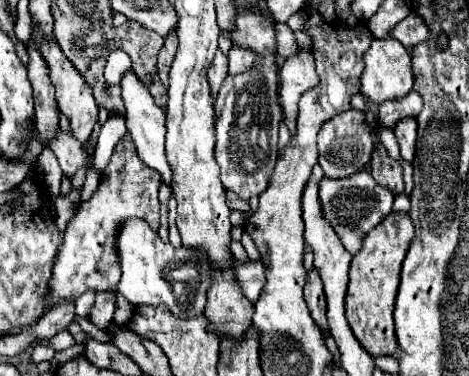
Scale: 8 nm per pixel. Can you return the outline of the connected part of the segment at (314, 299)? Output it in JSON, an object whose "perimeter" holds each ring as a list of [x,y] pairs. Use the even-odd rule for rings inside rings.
{"perimeter":[[[309,270],[307,272],[305,300],[307,300],[307,306],[309,306],[311,316],[317,322],[317,326],[323,332],[329,332],[329,326],[327,326],[327,304],[325,304],[327,300],[325,300],[325,294],[323,294],[323,280],[319,278],[317,270]]]}

